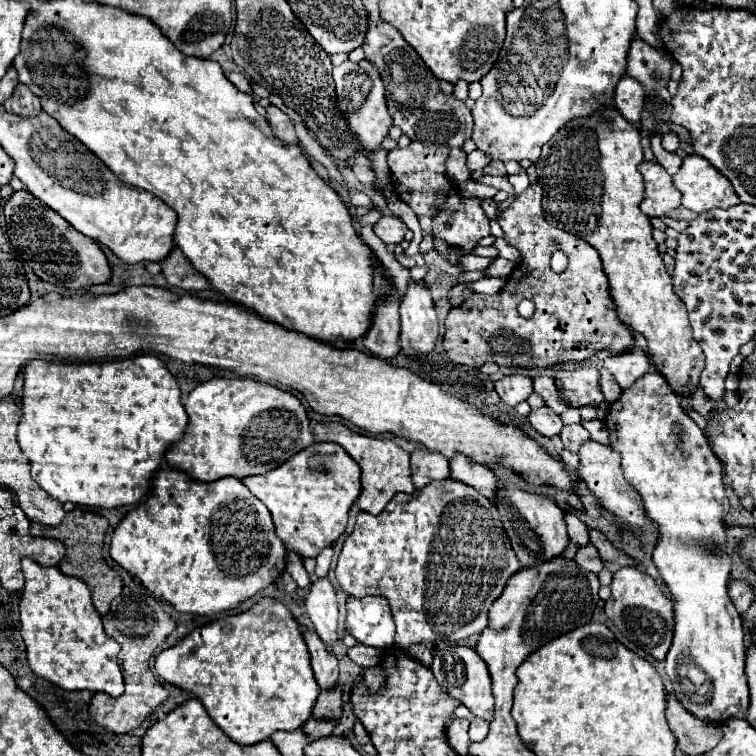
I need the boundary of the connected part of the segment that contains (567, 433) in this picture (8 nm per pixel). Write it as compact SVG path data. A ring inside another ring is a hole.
M577 423L577 425L565 425L565 427L561 429L559 437L561 437L563 445L565 445L569 451L575 451L575 453L577 453L579 447L589 439L589 433L587 433L587 429L583 429L581 423Z

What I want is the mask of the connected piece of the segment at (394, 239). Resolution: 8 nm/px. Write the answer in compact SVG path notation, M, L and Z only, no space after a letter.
M383 215L375 225L373 231L379 239L383 239L387 245L397 245L403 241L403 235L407 231L407 225L393 215Z

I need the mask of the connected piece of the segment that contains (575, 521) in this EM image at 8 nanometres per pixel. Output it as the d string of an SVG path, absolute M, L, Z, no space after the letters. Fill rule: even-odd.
M567 513L565 521L567 521L567 529L569 529L569 539L577 547L589 545L589 529L587 529L587 525L579 517L575 517L573 513Z

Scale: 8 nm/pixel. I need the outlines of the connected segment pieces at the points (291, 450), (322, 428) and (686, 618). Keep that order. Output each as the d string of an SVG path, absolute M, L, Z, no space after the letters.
M215 377L197 385L185 401L185 411L189 417L185 435L165 451L165 459L171 467L199 481L217 481L223 477L243 479L267 473L315 441L301 401L289 391L281 391L271 383L261 383L251 377Z
M335 421L317 423L313 433L315 433L317 441L339 443L361 467L363 491L357 499L357 505L361 507L361 511L367 511L371 515L379 515L395 493L413 493L415 491L413 481L411 481L411 469L409 469L409 453L403 451L401 447L397 447L393 441L359 435L353 429L345 427L343 423L335 423Z
M645 373L631 387L627 387L621 397L609 405L605 427L609 431L611 447L623 457L621 465L625 477L643 497L647 517L659 525L661 537L655 547L653 561L675 601L675 637L665 659L665 671L671 677L673 693L677 695L677 701L697 719L709 723L723 723L733 717L745 719L749 709L745 633L741 615L737 615L727 593L731 559L729 555L717 551L721 541L725 541L723 519L729 513L721 461L713 455L705 433L681 409L681 401L659 373Z

